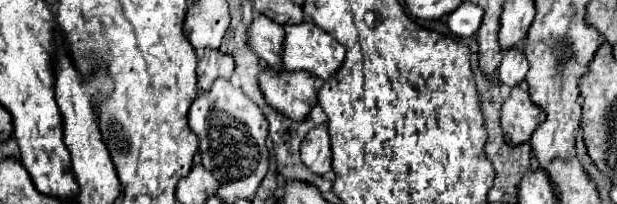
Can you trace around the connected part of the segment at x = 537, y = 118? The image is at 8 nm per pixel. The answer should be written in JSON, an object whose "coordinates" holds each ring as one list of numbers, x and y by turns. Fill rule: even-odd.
{"coordinates":[[526,86,512,88,510,96,502,104,502,128,506,134,506,142,522,144,528,142,532,132,546,120,546,112,538,108,530,96]]}

